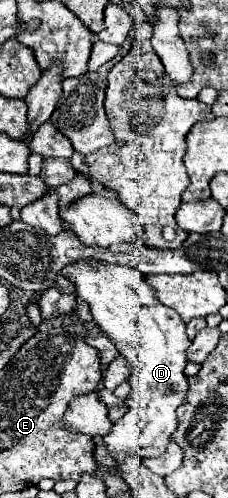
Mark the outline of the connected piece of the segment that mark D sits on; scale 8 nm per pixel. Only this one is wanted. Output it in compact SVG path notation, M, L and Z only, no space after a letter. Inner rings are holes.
M77 261L67 267L63 267L63 275L69 277L75 283L77 297L81 297L93 313L93 321L101 327L101 331L115 343L119 353L127 357L133 365L131 375L131 395L127 399L129 411L111 427L111 431L103 437L107 443L109 453L115 457L115 461L123 461L127 455L139 455L139 457L157 457L165 451L169 445L171 433L177 429L177 407L183 403L187 393L187 377L183 375L183 369L187 365L185 349L191 345L191 341L185 335L185 323L177 315L175 309L165 307L159 303L153 295L153 289L147 287L147 279L133 267L121 267L121 265L109 265L99 261Z

